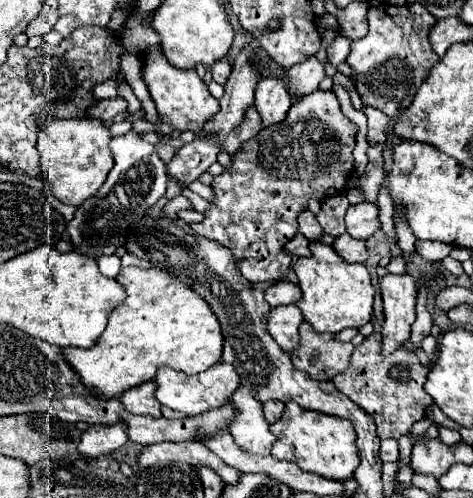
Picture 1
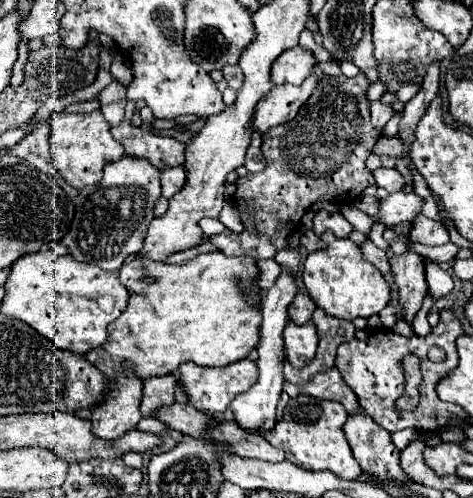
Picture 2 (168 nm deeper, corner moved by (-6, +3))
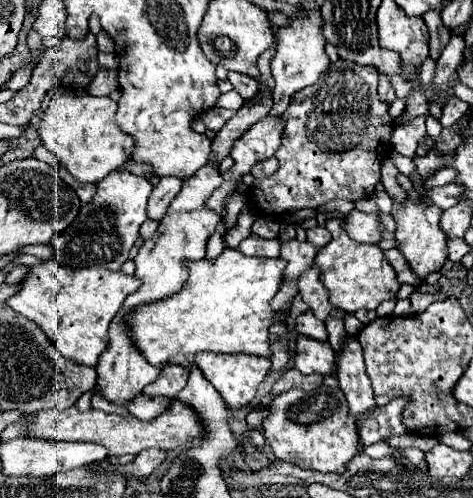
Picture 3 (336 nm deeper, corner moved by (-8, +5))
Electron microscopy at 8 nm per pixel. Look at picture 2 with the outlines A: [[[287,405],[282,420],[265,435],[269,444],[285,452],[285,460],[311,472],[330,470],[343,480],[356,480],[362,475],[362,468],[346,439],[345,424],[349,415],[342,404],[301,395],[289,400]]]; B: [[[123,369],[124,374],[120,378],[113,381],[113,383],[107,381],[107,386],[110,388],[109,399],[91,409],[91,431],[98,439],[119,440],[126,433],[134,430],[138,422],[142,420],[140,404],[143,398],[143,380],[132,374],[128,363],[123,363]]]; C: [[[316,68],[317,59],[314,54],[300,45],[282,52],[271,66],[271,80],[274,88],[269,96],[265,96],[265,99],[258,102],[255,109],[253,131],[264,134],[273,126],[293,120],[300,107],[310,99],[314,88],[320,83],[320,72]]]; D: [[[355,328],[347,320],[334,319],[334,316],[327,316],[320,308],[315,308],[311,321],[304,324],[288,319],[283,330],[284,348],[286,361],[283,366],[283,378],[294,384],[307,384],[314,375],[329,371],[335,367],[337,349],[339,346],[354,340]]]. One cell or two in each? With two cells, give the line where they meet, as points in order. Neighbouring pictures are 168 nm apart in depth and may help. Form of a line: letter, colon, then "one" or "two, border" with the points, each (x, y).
A: one
B: one
C: two, border (316, 70), (313, 70), (299, 84), (274, 85)
D: two, border (311, 320), (318, 338), (313, 357), (301, 367), (296, 367), (286, 361)

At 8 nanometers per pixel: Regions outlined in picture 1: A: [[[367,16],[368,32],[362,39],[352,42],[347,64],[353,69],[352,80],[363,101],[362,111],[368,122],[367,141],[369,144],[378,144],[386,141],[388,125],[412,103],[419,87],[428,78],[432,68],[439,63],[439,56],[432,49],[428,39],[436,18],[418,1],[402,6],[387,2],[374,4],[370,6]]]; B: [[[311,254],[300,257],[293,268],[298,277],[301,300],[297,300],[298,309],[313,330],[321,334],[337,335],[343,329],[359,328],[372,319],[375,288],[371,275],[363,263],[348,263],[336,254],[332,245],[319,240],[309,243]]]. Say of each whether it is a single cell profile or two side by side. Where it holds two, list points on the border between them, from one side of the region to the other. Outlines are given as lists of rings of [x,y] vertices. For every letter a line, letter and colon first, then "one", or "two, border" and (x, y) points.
A: two, border (363, 104), (367, 103), (394, 118)
B: one

